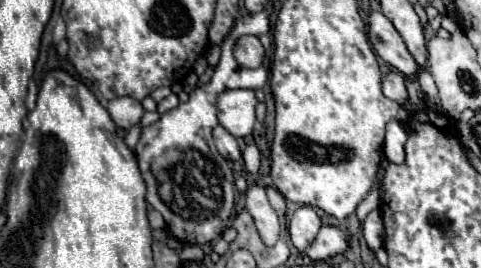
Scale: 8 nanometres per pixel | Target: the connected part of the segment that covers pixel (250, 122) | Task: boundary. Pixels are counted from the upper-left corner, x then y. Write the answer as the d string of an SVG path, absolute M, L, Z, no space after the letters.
M253 89L223 91L217 101L217 121L233 137L247 137L255 125L257 97Z

